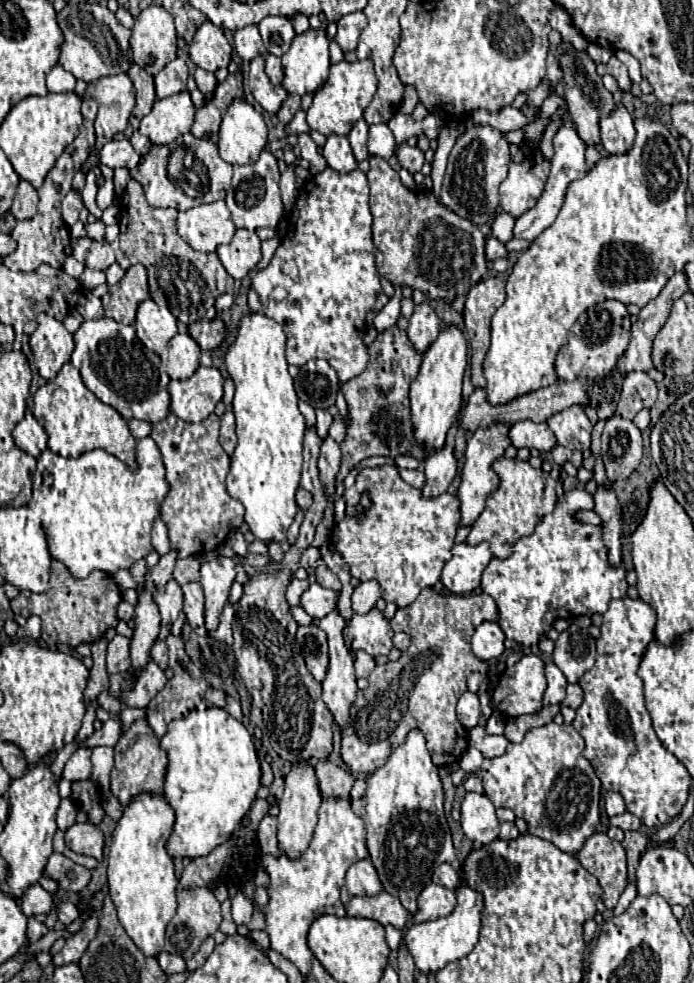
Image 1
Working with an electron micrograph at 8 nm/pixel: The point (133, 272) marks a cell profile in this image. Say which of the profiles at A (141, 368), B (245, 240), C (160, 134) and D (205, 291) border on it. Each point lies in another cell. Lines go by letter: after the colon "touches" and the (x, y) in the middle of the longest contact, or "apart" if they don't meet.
A: touches (118, 321)
B: apart
C: apart
D: touches (135, 264)

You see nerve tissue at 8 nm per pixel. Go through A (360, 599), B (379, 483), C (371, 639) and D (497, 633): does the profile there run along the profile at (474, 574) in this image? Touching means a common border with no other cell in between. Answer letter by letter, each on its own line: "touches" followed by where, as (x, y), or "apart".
A: apart
B: touches (446, 561)
C: apart
D: apart

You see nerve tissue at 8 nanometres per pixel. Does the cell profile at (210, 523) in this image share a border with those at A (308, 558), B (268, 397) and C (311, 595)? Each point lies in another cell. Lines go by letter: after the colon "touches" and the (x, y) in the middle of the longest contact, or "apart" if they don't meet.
A: apart
B: touches (228, 491)
C: apart

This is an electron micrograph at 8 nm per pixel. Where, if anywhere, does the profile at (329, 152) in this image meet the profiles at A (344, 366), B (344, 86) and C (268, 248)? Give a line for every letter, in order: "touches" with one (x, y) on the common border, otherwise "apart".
A: touches (340, 172)
B: touches (337, 134)
C: apart

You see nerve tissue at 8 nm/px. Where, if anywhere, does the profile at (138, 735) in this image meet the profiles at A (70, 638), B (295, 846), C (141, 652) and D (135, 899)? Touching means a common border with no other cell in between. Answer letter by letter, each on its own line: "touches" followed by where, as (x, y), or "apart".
A: apart
B: apart
C: apart
D: touches (142, 794)

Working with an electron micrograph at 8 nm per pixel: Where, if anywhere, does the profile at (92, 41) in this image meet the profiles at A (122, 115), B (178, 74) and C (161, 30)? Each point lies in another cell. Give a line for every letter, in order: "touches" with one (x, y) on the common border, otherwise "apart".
A: touches (108, 75)
B: apart
C: touches (131, 54)

